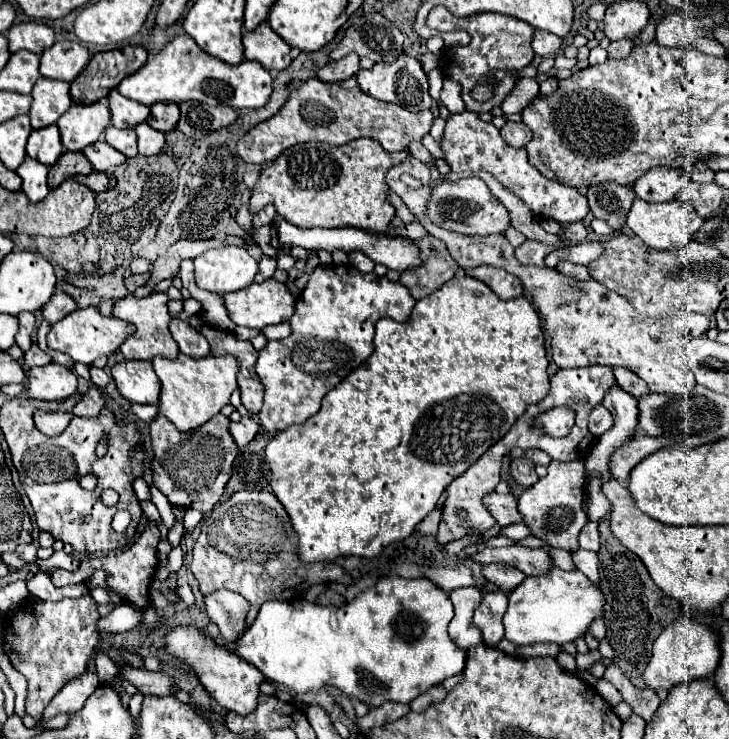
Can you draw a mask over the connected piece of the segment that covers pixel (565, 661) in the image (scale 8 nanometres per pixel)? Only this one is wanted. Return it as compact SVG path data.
M564 651L558 653L556 661L558 661L558 665L560 665L562 669L566 669L566 671L570 671L570 673L576 673L576 671L578 671L576 661L574 661L574 655L570 655L570 653L564 653Z

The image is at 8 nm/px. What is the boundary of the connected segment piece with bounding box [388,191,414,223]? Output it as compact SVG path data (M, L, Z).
M388 191L388 201L396 207L396 217L400 217L404 223L414 221L414 215L410 213L410 209L404 205L404 201L402 201L394 191Z

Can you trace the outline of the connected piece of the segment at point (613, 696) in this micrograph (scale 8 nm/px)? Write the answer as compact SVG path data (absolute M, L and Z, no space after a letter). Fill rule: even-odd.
M600 677L600 679L596 681L594 689L596 689L610 705L618 705L618 703L622 701L622 699L620 699L620 693L616 691L616 687L614 687L608 679L604 679L604 677Z

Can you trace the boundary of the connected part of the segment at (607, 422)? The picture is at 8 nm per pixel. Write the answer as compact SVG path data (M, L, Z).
M596 405L596 409L592 409L592 413L588 417L588 431L594 437L600 437L608 429L612 429L612 425L614 425L614 419L612 419L610 411L604 405Z

